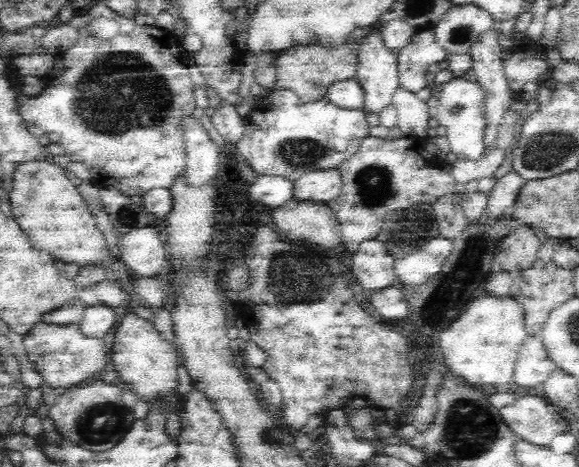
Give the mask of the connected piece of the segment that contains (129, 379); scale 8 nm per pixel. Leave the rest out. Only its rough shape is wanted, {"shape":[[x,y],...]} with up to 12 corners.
{"shape":[[123,311],[111,354],[149,403],[177,388],[175,345],[153,319]]}

